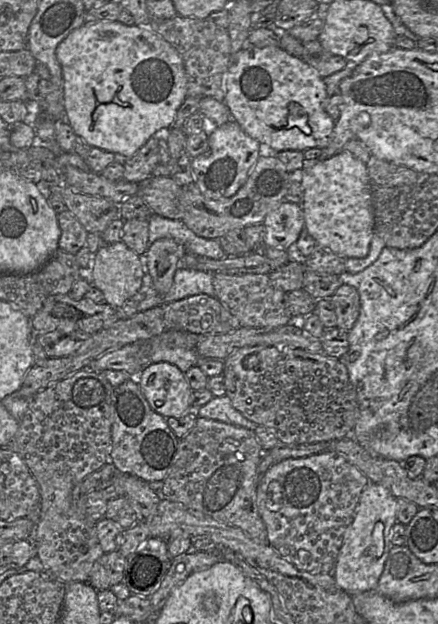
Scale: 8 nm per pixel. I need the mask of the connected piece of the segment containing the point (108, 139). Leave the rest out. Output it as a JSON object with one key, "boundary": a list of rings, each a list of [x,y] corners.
{"boundary":[[[96,21],[84,23],[72,30],[58,45],[55,51],[63,76],[64,109],[68,123],[77,136],[82,137],[91,147],[114,154],[131,157],[150,137],[160,129],[168,129],[174,121],[177,110],[187,97],[187,75],[183,60],[178,51],[163,37],[137,24],[128,26],[119,21]]]}

